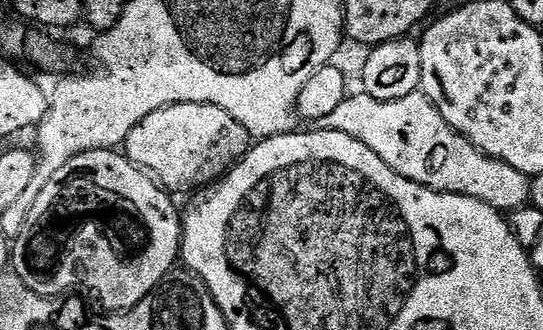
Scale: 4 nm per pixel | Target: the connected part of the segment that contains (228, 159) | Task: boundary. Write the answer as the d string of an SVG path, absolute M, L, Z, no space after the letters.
M178 103L148 114L127 136L124 152L167 191L192 194L224 176L244 159L251 145L249 131L226 110L206 103Z

